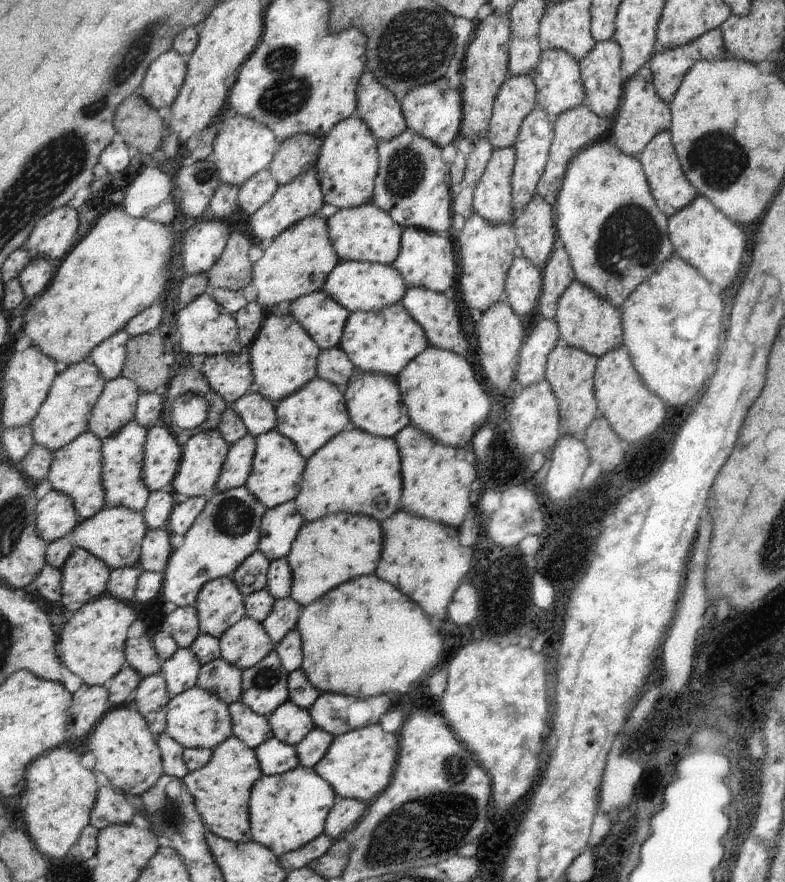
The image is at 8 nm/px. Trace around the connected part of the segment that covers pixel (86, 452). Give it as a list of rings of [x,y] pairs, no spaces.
[[[88,430],[71,444],[52,452],[53,462],[47,479],[53,489],[68,494],[74,500],[80,522],[89,520],[107,506],[106,492],[103,486],[102,446],[102,440]]]

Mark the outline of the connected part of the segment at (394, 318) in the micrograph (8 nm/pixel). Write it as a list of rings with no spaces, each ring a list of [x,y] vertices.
[[[401,302],[376,311],[353,311],[338,346],[349,355],[357,370],[388,374],[397,378],[431,344],[426,329],[411,316]]]

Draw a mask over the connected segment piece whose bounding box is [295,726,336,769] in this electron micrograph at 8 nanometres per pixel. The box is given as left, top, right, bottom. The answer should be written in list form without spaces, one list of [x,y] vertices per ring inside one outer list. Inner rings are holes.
[[[316,726],[301,743],[295,746],[300,764],[314,769],[327,756],[335,739],[336,735]]]

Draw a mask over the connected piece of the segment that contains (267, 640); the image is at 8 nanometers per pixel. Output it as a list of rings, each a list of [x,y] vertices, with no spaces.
[[[242,618],[220,638],[222,657],[245,670],[259,664],[277,645],[262,622]]]

